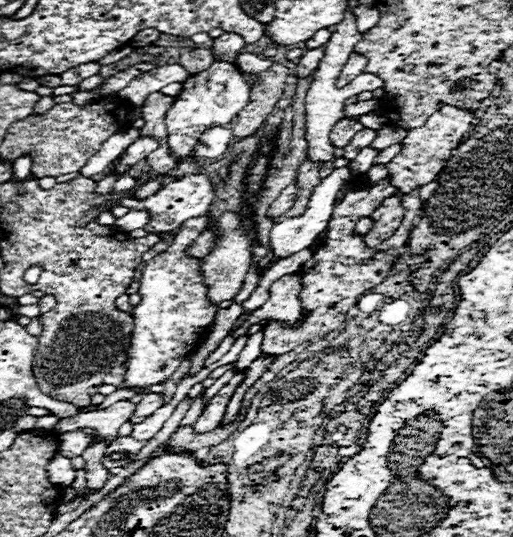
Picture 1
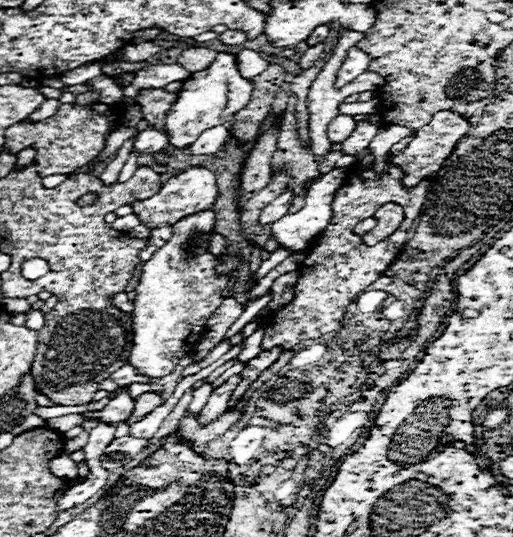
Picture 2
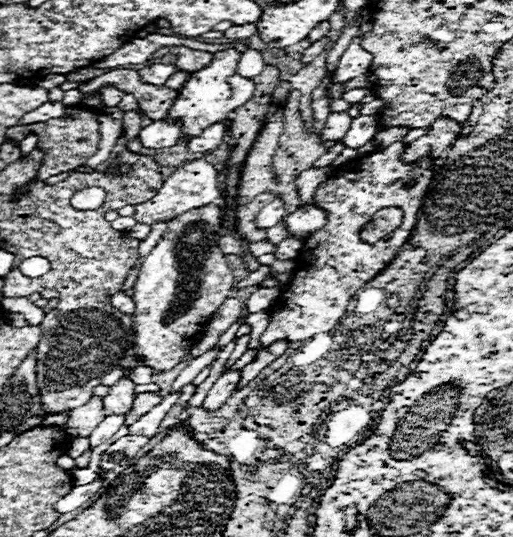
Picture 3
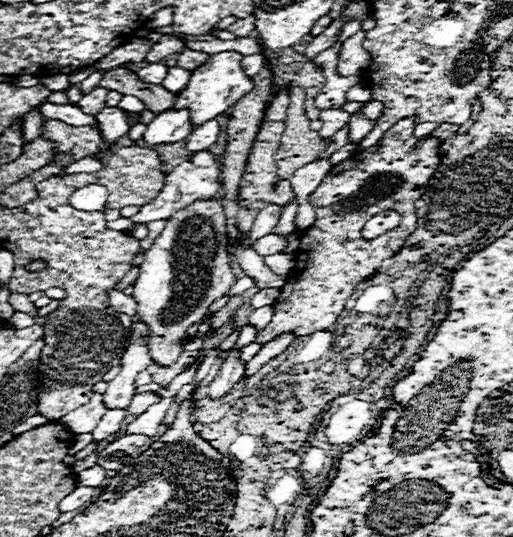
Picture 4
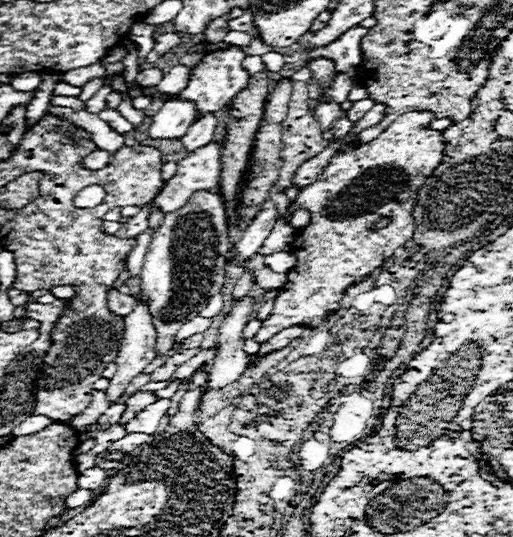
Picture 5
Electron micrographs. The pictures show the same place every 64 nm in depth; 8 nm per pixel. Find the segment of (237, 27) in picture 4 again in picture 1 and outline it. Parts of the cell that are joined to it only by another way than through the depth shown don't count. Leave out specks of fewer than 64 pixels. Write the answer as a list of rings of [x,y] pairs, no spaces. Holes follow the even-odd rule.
[[[224,32],[222,36],[214,38],[212,54],[214,54],[214,60],[222,60],[222,62],[236,64],[238,54],[242,52],[242,48],[244,48],[244,40],[238,34]]]

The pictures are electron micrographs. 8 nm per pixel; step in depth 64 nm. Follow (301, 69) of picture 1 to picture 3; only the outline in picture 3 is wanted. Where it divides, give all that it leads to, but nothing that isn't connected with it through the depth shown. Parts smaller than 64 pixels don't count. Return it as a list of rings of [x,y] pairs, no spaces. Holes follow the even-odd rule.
[[[322,38],[322,40],[314,42],[314,44],[310,44],[310,46],[304,50],[304,54],[302,54],[302,62],[304,62],[304,64],[310,64],[316,56],[322,54],[322,50],[326,48],[326,44],[328,44],[328,38]]]

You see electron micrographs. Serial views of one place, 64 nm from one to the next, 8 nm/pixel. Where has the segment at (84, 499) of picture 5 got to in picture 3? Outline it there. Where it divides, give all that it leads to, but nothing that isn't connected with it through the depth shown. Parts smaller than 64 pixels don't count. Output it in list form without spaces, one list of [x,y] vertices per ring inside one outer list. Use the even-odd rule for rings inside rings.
[[[102,478],[102,480],[96,480],[96,482],[92,482],[92,484],[73,486],[72,490],[70,490],[64,498],[58,500],[56,510],[58,510],[60,514],[72,512],[72,510],[80,508],[84,502],[88,502],[88,500],[90,500],[90,498],[92,498],[101,488],[104,488],[104,478]]]

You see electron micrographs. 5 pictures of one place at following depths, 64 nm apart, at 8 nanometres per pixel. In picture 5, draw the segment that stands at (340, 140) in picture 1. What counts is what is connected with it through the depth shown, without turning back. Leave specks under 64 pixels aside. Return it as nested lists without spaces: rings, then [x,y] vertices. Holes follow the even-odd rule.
[[[318,102],[316,110],[314,110],[314,118],[320,122],[320,126],[324,126],[322,132],[332,130],[334,122],[336,122],[338,118],[342,118],[342,116],[346,116],[346,112],[340,110],[340,104],[320,104],[320,102]]]

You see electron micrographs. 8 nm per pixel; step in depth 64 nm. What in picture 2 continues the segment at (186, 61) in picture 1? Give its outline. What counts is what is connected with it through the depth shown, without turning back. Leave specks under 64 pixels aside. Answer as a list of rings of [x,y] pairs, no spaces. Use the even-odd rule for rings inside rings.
[[[188,48],[178,56],[178,64],[184,66],[188,72],[200,72],[214,62],[216,54],[218,52],[210,48]]]

